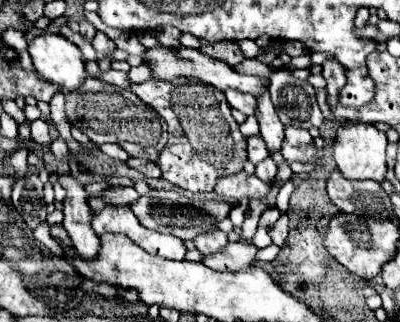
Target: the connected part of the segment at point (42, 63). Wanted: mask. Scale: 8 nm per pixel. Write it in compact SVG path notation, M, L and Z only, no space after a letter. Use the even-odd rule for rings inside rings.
M41 32L27 44L27 52L43 78L65 90L79 88L81 80L87 76L81 50L61 34Z

